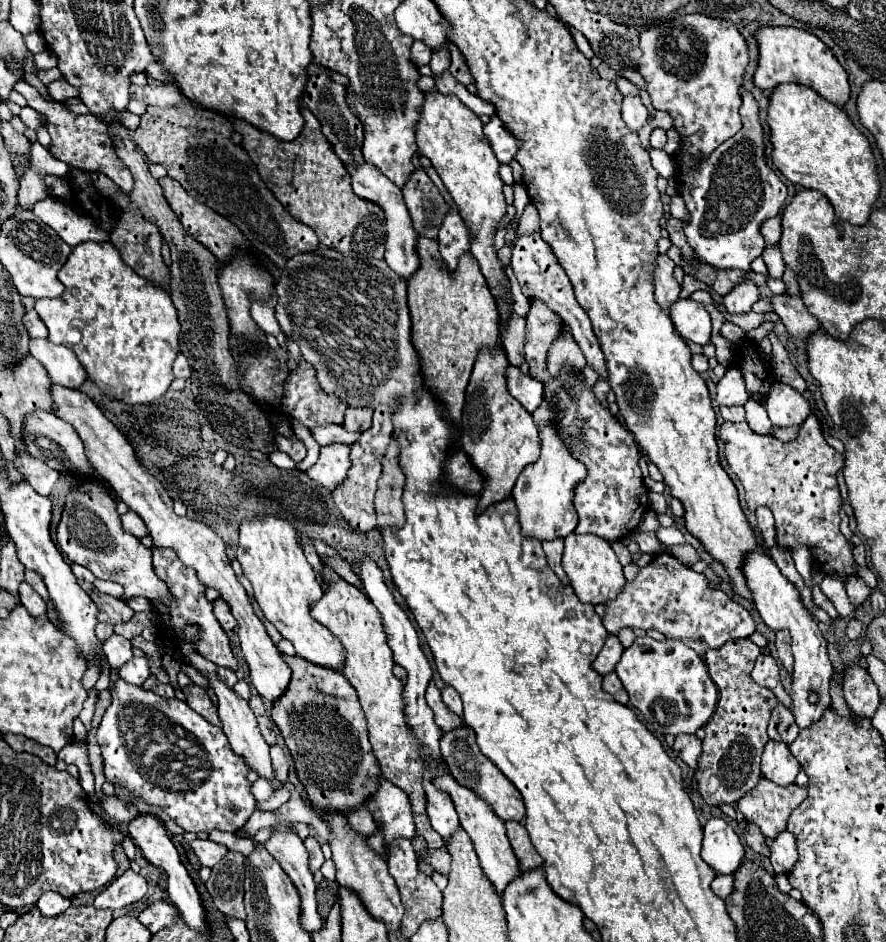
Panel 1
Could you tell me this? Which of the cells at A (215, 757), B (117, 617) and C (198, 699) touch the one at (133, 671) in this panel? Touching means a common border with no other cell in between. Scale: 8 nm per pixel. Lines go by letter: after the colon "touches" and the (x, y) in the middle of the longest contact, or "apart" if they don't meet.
A: touches (129, 683)
B: apart
C: apart

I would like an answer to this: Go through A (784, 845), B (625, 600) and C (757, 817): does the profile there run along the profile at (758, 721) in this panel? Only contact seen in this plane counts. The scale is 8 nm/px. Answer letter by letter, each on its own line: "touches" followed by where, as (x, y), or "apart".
A: apart
B: touches (724, 643)
C: touches (749, 790)

